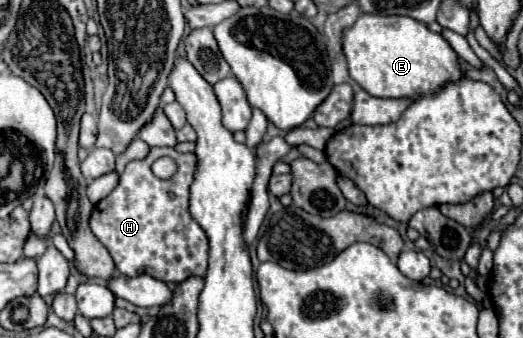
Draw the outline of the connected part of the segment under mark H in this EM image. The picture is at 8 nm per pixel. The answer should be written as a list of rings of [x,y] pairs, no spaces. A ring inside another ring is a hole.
[[[152,148],[144,160],[128,162],[118,186],[94,206],[90,228],[108,248],[118,272],[126,276],[148,274],[166,284],[180,284],[190,276],[206,276],[208,236],[188,212],[196,166],[198,158],[194,154],[180,154],[174,148]],[[162,156],[170,156],[178,166],[176,174],[168,180],[156,178],[150,170],[152,162]]]

